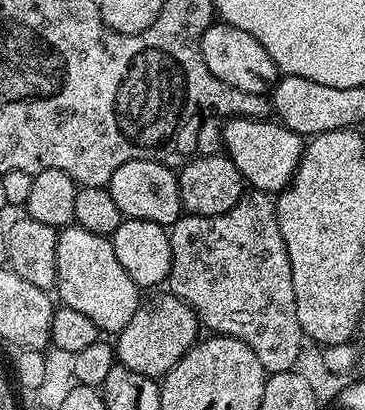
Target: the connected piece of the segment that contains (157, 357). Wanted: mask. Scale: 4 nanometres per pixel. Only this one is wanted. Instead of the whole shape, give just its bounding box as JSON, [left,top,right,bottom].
[114,293,202,379]

